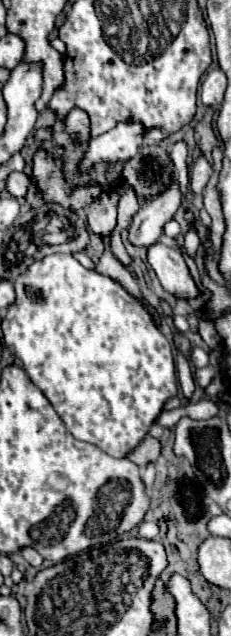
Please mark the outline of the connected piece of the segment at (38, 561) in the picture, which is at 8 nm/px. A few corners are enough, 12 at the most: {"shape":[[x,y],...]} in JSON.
{"shape":[[24,547],[20,553],[32,567],[40,569],[44,559],[36,549]]}

